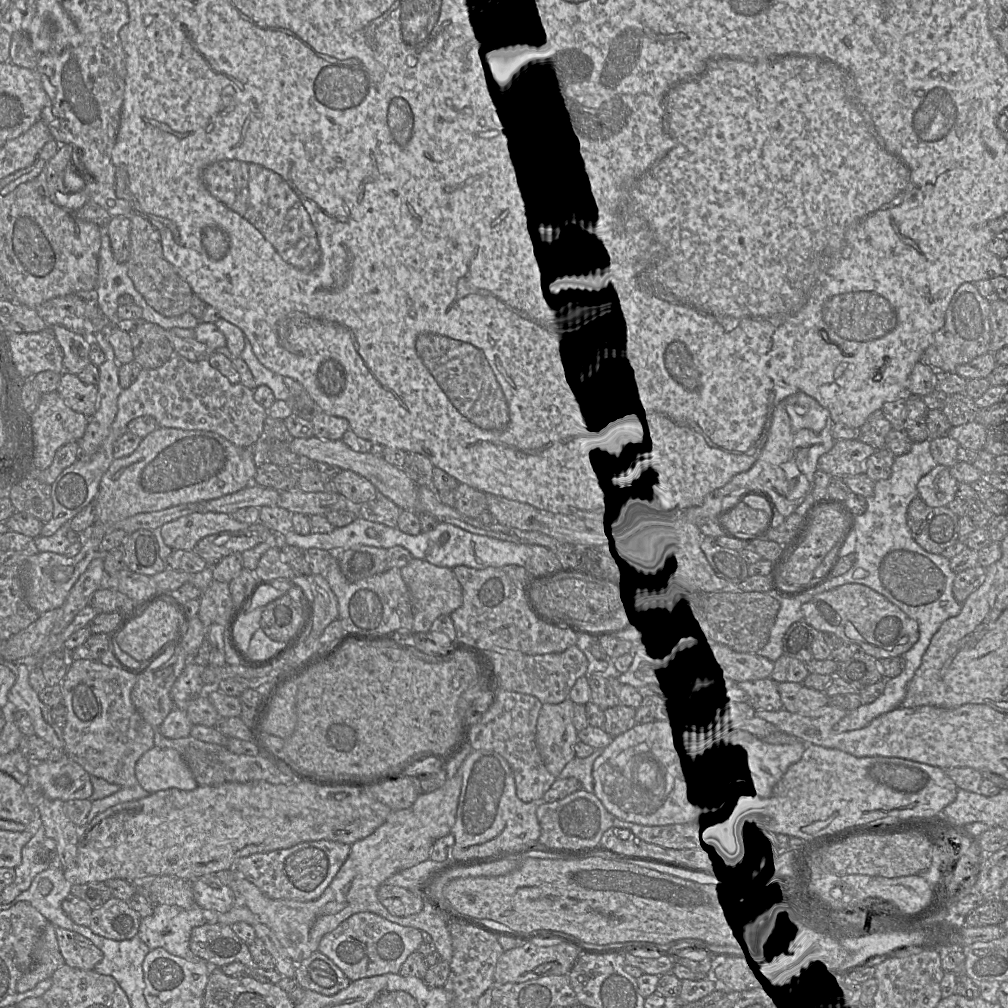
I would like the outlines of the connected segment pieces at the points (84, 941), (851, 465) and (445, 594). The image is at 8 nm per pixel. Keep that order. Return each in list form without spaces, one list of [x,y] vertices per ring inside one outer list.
[[[56,927],[56,936],[65,964],[80,970],[95,970],[104,954],[85,936]]]
[[[858,439],[838,440],[818,459],[817,468],[832,478],[859,475],[864,473],[864,464],[875,450]]]
[[[413,558],[401,568],[401,575],[408,587],[414,624],[412,631],[428,632],[433,622],[441,615],[450,615],[463,603],[463,591],[453,569],[435,566],[427,561]]]

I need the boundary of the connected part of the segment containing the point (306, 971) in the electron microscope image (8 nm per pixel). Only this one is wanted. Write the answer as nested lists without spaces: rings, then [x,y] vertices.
[[[320,951],[296,964],[295,979],[305,990],[326,996],[338,993],[351,983],[339,967]]]

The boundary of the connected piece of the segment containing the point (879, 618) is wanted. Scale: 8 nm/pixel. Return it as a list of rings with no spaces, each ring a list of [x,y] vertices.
[[[844,584],[814,596],[801,607],[804,621],[818,632],[831,632],[844,642],[860,646],[876,659],[902,656],[919,639],[918,623],[885,596],[862,584]]]

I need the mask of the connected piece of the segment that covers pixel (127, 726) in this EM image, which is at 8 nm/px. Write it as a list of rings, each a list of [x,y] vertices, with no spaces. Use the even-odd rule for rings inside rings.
[[[74,659],[61,683],[63,704],[67,709],[67,723],[63,728],[66,757],[81,765],[91,776],[130,788],[138,784],[135,776],[137,760],[154,747],[155,730],[136,710],[131,691],[137,675],[122,668],[107,666],[99,660]]]

